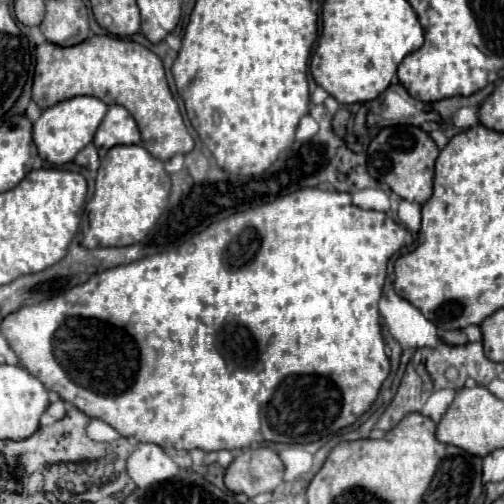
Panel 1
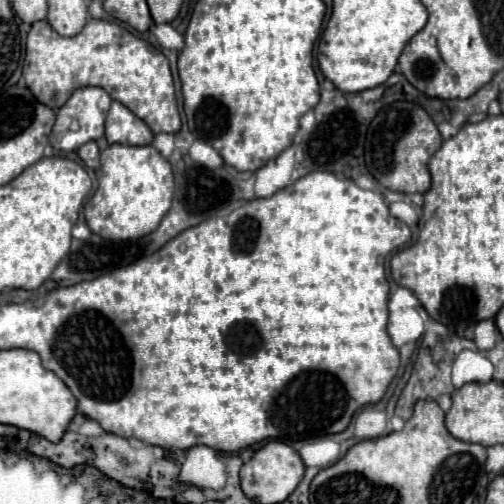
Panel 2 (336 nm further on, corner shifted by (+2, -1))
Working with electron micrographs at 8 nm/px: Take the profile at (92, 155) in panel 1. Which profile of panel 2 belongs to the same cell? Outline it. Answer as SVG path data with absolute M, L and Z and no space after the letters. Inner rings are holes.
M86 142L84 146L80 146L80 148L78 148L78 156L80 156L82 162L84 162L88 168L92 168L92 170L96 170L96 168L100 166L96 142Z

